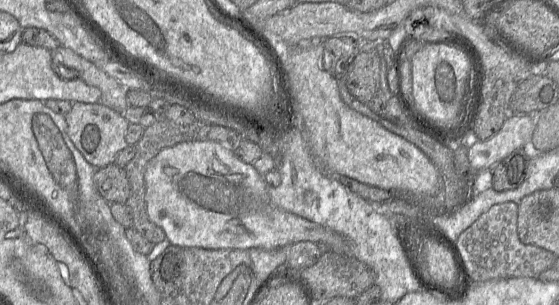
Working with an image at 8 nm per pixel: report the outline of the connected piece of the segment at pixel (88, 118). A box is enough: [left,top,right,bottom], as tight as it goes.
[65,102,130,169]

